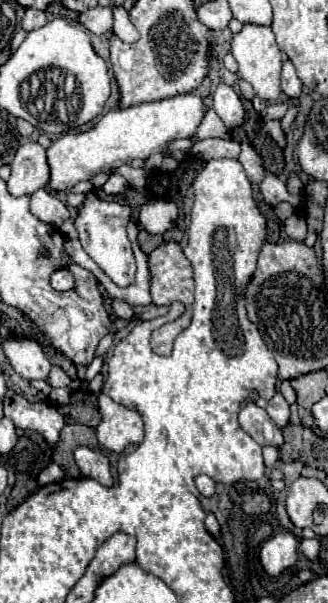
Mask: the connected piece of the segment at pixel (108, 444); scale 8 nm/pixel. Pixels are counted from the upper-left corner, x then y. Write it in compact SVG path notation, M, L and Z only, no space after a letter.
M104 393L98 395L98 407L102 415L100 425L96 427L100 447L120 453L124 447L132 443L138 445L144 439L144 421L140 411L116 403Z

